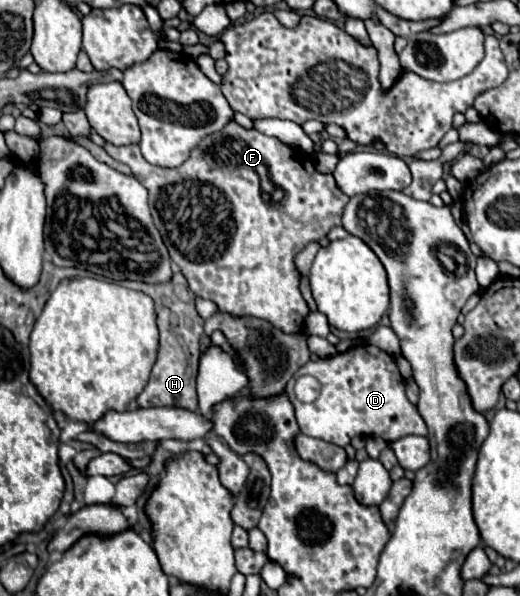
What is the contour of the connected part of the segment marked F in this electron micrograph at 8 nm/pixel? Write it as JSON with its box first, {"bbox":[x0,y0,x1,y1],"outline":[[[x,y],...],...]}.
{"bbox":[104,121,348,333],"outline":[[[236,121],[228,123],[220,133],[214,133],[210,137],[206,137],[200,147],[196,147],[190,155],[190,159],[186,163],[182,163],[180,167],[176,169],[162,169],[162,167],[156,167],[156,165],[150,165],[140,149],[136,145],[112,145],[112,143],[104,143],[104,151],[120,161],[120,163],[126,163],[130,169],[132,169],[132,175],[148,189],[150,193],[150,209],[152,209],[152,219],[154,219],[154,225],[156,229],[160,231],[162,235],[162,241],[170,253],[170,259],[182,269],[182,275],[188,279],[188,285],[190,289],[198,295],[198,297],[204,297],[204,299],[210,299],[214,301],[220,311],[228,313],[228,315],[234,315],[234,317],[258,317],[258,319],[266,319],[270,321],[274,327],[282,329],[282,333],[300,333],[304,327],[304,317],[308,315],[308,305],[306,301],[302,299],[300,295],[300,273],[296,271],[294,267],[294,255],[298,251],[302,251],[310,241],[320,241],[332,227],[340,225],[340,217],[342,217],[342,209],[344,205],[348,203],[348,197],[336,187],[336,181],[332,175],[326,175],[326,173],[318,173],[314,169],[314,163],[310,159],[306,159],[304,155],[300,155],[296,149],[290,149],[288,145],[284,145],[282,141],[278,141],[276,137],[268,137],[264,133],[258,133],[256,129],[244,129],[240,127]]]}

